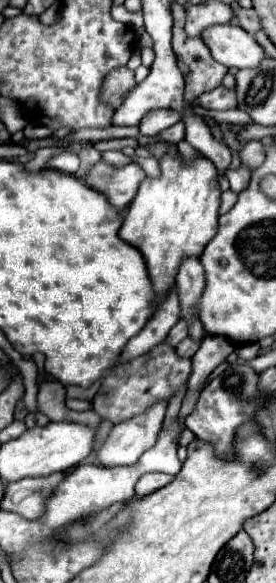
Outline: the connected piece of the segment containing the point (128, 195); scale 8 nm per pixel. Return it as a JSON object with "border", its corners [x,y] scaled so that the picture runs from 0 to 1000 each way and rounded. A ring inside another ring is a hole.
{"border":[[[362,274],[312,302],[312,316],[370,329],[406,346],[406,353],[442,364],[464,353],[464,343],[493,336],[522,305],[529,298],[493,278],[442,288],[406,288]]]}

